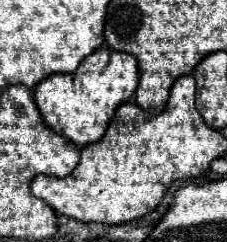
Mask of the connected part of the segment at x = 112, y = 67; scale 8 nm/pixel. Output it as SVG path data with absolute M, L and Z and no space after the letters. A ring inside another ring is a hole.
M103 45L85 57L75 73L55 73L45 77L35 87L33 95L45 125L71 139L77 147L83 147L87 143L99 141L99 137L107 131L117 107L133 97L137 81L137 59L133 59L129 53L113 51Z

